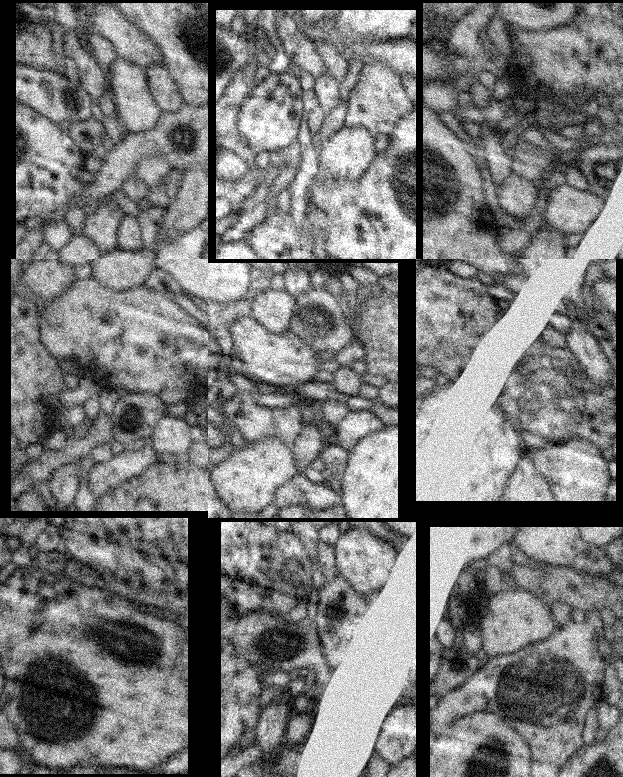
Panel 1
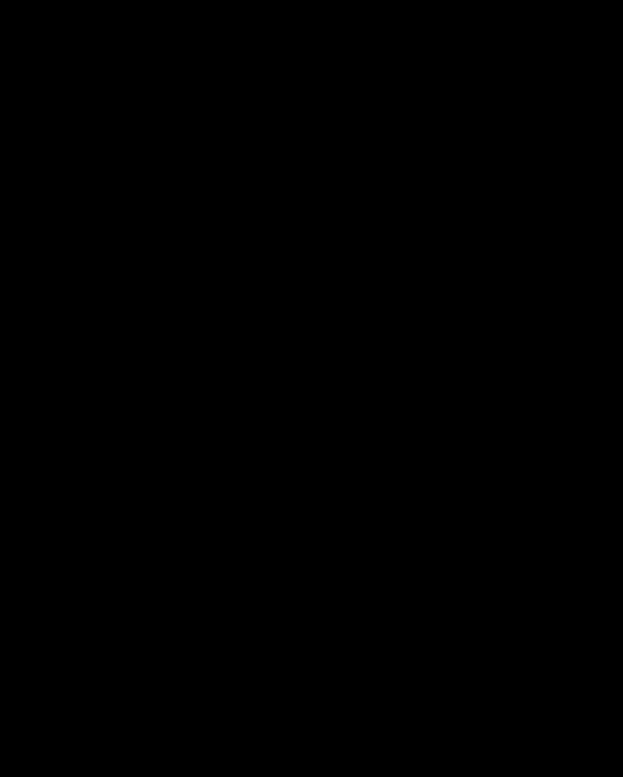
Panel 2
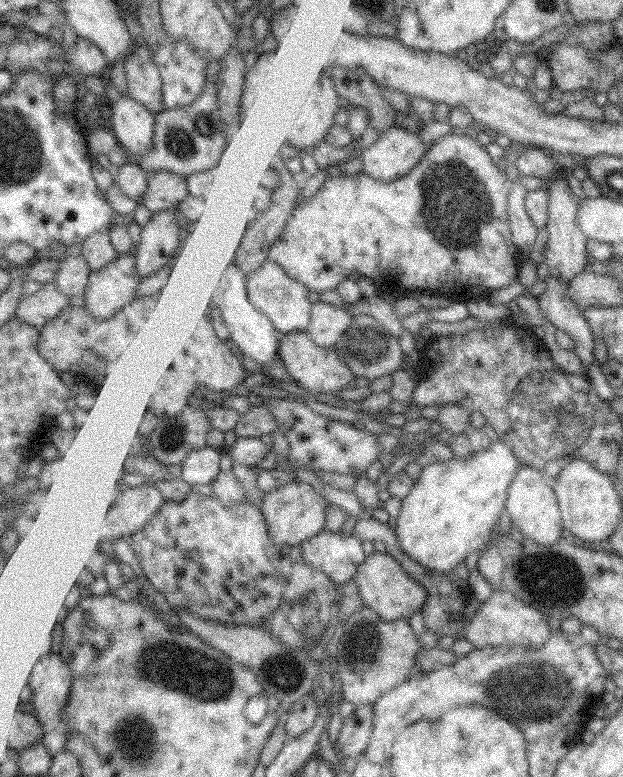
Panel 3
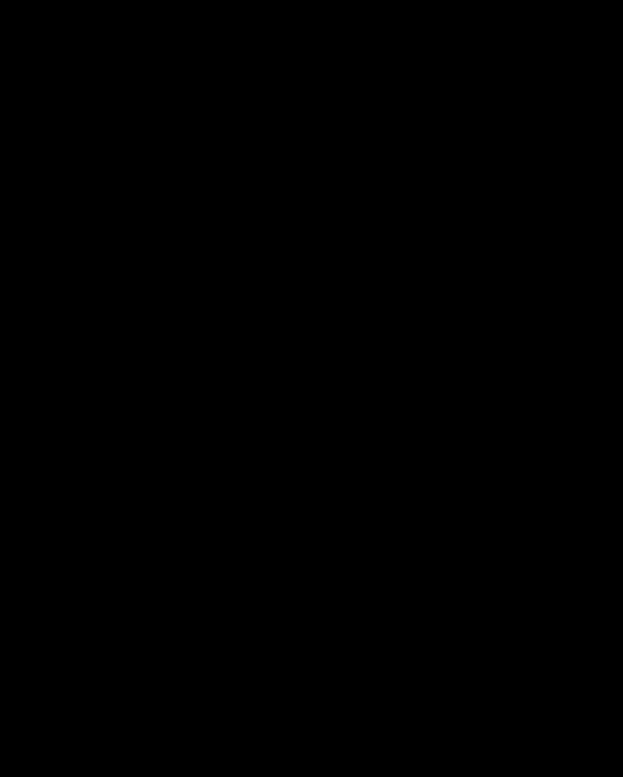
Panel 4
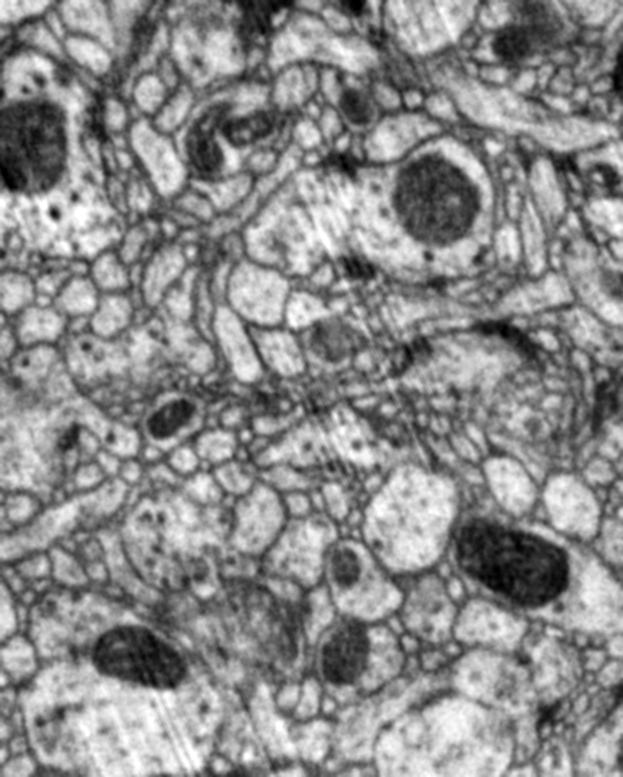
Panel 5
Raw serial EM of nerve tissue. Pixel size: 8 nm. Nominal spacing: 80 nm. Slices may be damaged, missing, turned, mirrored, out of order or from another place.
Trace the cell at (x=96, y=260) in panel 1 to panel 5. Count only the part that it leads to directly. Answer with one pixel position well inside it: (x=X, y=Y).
(x=115, y=314)

